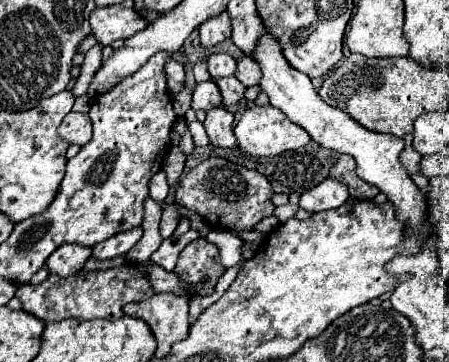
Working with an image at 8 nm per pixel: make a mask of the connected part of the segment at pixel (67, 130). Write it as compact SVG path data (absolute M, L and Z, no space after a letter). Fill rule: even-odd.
M70 112L66 114L66 118L62 120L62 124L58 126L58 132L64 140L68 140L70 144L78 144L84 146L90 142L92 138L92 124L90 118L86 114L78 114L78 112Z

